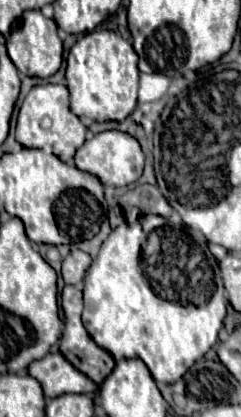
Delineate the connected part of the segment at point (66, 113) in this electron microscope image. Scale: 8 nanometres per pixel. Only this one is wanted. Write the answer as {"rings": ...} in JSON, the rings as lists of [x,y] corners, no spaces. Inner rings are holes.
{"rings":[[[42,84],[42,86],[34,86],[28,96],[24,98],[20,112],[18,112],[18,122],[16,122],[16,140],[26,146],[26,148],[38,148],[38,150],[46,150],[56,154],[62,162],[72,164],[72,158],[76,154],[76,150],[84,144],[86,138],[86,126],[80,122],[80,118],[76,114],[70,112],[68,108],[68,100],[66,100],[66,86],[60,84]],[[42,118],[50,118],[52,126],[50,128],[42,128],[40,122]]]}

